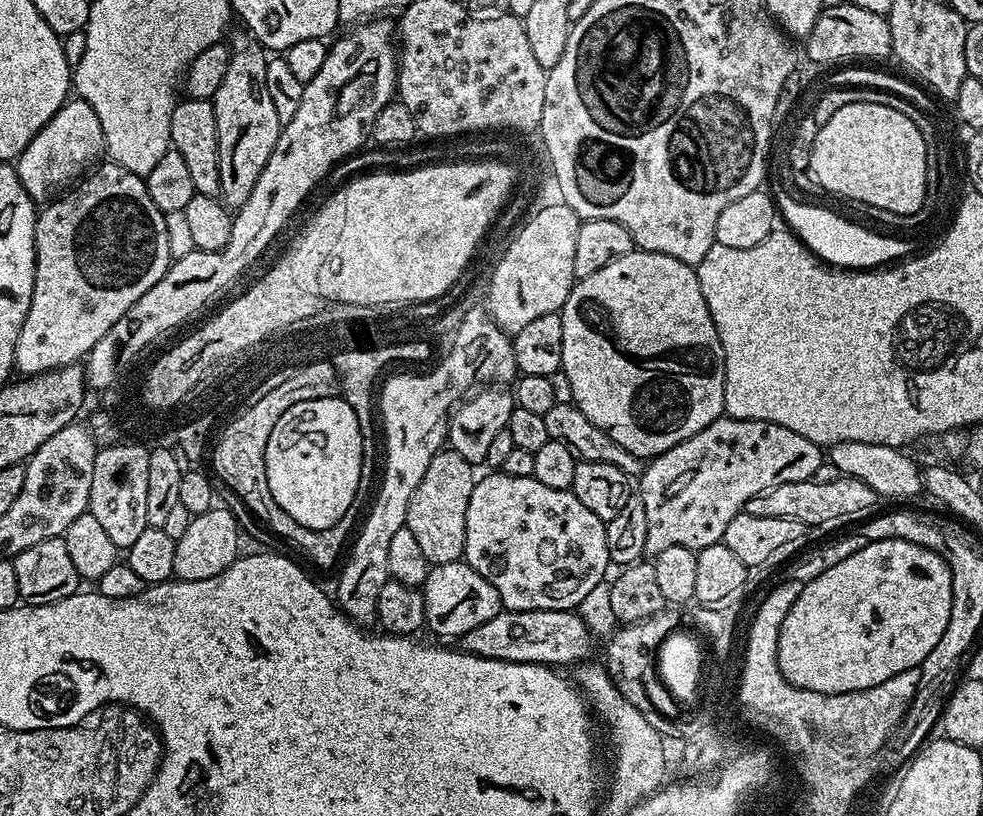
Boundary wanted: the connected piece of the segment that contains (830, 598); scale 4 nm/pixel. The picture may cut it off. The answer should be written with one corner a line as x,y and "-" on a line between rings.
870,540
854,554
833,559
830,570
822,570
822,574
818,574
801,587
798,598
790,606
780,627
776,667
791,684
802,690
814,690
818,694
850,694
854,690
866,690
870,686
878,686
878,682
886,682
886,678
894,678
894,674
902,674
902,670
919,668
930,654
930,650
938,646
938,638
946,634
946,622
950,622
951,609
952,571
943,558
922,546
914,546
914,542

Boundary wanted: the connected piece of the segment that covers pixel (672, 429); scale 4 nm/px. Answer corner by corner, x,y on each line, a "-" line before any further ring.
633,250
614,258
606,266
594,270
594,274
582,276
572,285
572,292
566,298
559,311
562,318
562,371
570,378
572,404
580,408
582,414
594,426
605,431
622,449
628,450
641,458
661,456
666,450
678,446
686,438
698,434
710,422
725,415
724,410
724,351
718,338
718,330
714,326
714,318
710,318
710,310
706,306
706,298
702,298
702,286
696,277
693,265
678,262
678,258
670,258
670,254
657,252
641,252

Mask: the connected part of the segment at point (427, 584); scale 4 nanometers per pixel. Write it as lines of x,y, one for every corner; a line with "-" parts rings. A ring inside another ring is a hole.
463,559
445,564
434,564
428,569
428,577
422,585
424,593
424,623
427,631
437,632
440,636
465,636
474,626
482,626
482,622
490,622
494,614
502,611
500,595
478,570
474,570

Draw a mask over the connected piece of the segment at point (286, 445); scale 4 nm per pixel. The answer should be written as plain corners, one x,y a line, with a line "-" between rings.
339,395
298,402
298,406
290,406
290,410
278,418
266,442
266,482
270,486
270,496
290,514
290,518
294,518
294,522
316,532
325,532
345,519
360,492
360,471
366,467
365,435
360,430
361,417
356,416
352,407

